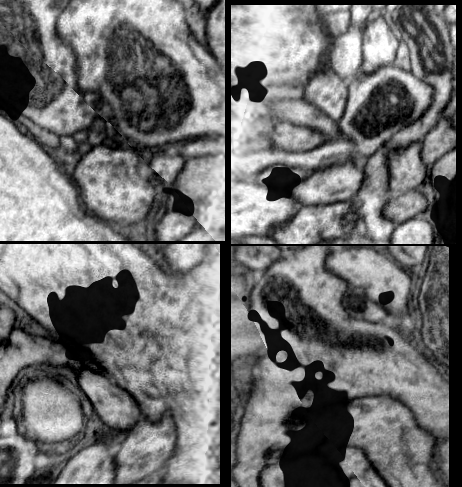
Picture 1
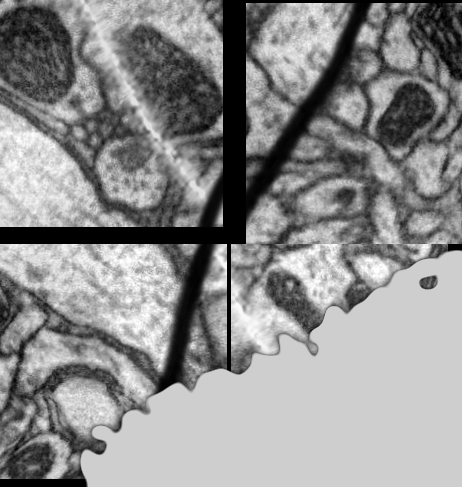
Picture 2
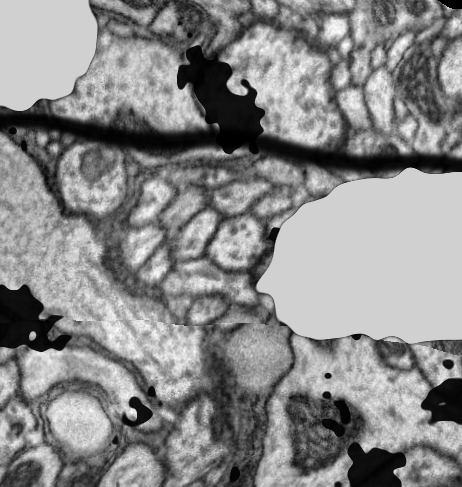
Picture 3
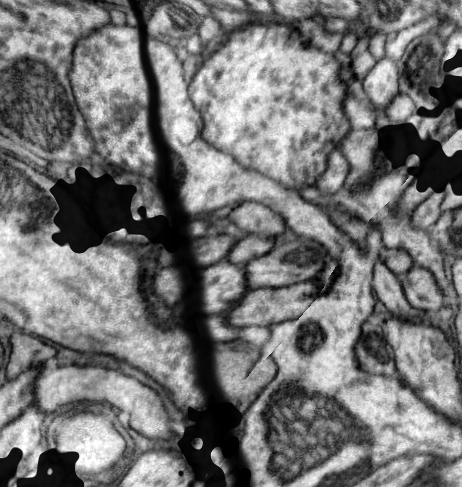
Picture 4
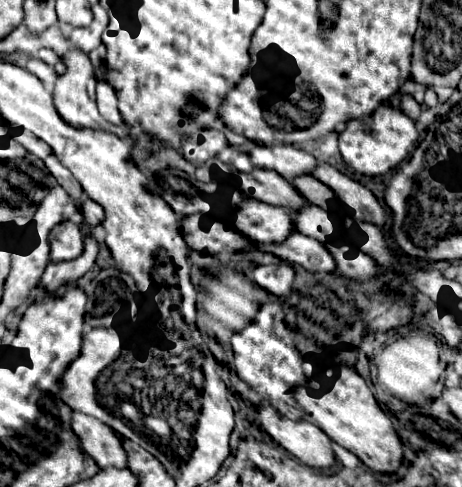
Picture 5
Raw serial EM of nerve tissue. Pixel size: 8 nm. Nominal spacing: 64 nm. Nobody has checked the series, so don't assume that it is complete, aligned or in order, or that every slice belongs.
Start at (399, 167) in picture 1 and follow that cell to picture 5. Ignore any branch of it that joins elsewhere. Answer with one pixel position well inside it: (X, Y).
(73, 96)

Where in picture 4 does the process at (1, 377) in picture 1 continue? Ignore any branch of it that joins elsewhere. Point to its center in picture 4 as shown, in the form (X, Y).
(57, 386)

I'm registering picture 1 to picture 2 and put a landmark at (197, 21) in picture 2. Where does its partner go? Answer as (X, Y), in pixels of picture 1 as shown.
(176, 26)

